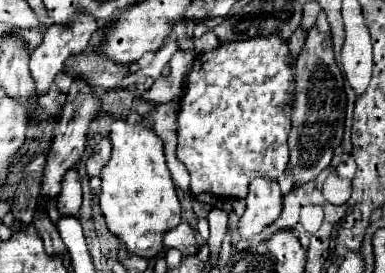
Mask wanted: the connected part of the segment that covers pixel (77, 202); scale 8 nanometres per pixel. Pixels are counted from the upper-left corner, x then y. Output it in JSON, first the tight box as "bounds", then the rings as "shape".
{"bounds":[57,168,81,216],"shape":[[[71,168],[63,182],[61,182],[61,192],[57,196],[57,206],[61,214],[69,214],[69,216],[77,216],[79,208],[81,208],[81,182],[79,182],[79,174],[77,168]]]}

